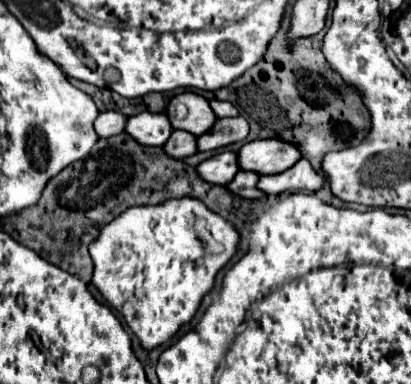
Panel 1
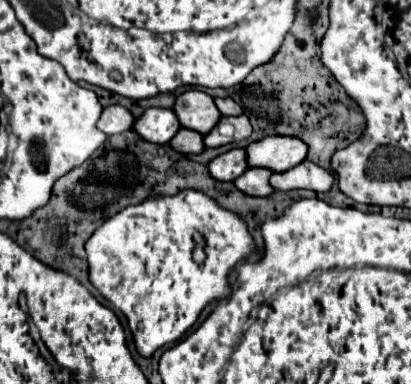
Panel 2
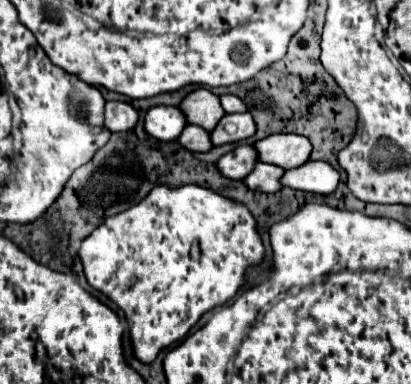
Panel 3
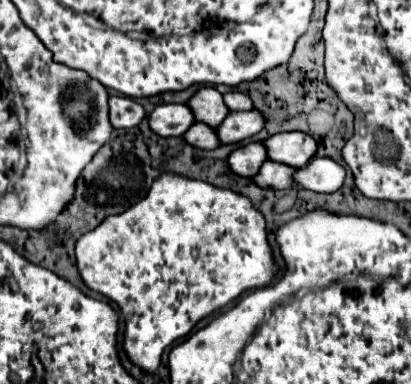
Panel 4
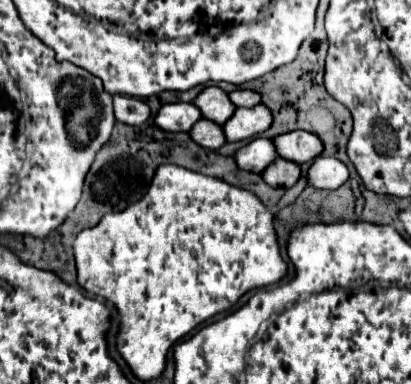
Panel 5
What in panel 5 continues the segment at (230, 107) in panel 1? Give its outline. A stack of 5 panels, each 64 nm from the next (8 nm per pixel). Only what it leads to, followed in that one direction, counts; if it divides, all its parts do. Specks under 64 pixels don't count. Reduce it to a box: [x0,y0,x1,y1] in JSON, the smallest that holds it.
[230,90,262,108]

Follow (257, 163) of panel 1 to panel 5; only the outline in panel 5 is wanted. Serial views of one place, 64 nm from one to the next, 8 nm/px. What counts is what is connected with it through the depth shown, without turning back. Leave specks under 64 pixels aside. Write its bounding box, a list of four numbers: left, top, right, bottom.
[274,130,324,164]

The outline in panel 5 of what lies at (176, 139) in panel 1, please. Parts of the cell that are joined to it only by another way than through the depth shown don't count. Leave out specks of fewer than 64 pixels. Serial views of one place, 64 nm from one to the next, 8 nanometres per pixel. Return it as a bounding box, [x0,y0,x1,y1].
[190,120,226,150]

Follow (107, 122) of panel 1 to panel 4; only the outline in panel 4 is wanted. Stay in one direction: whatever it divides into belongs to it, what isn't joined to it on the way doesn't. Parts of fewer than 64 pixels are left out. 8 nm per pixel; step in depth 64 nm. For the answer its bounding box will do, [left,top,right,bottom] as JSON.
[110,96,146,128]

